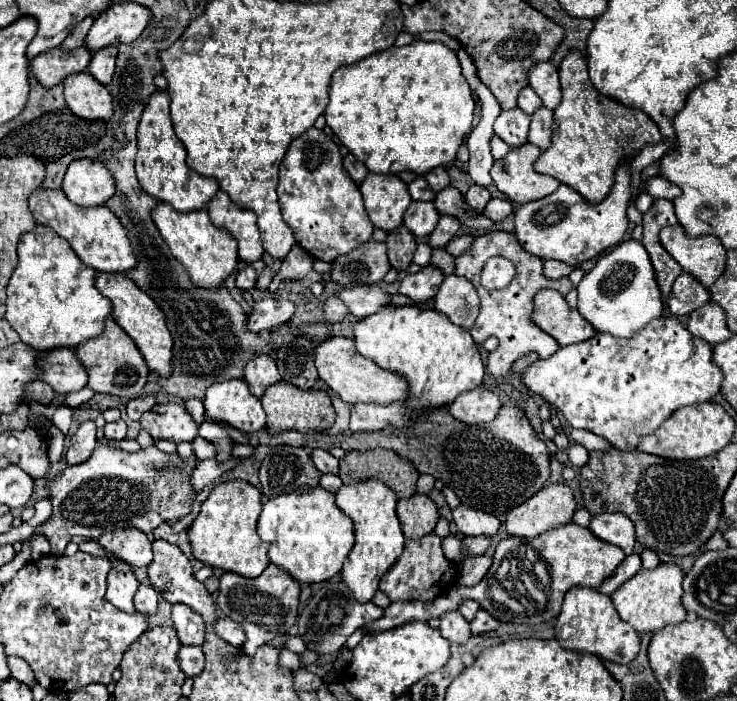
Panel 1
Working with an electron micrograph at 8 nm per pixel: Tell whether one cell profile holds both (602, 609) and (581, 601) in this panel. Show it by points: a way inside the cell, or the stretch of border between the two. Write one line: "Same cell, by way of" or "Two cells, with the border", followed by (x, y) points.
Same cell, by way of (601, 607)

